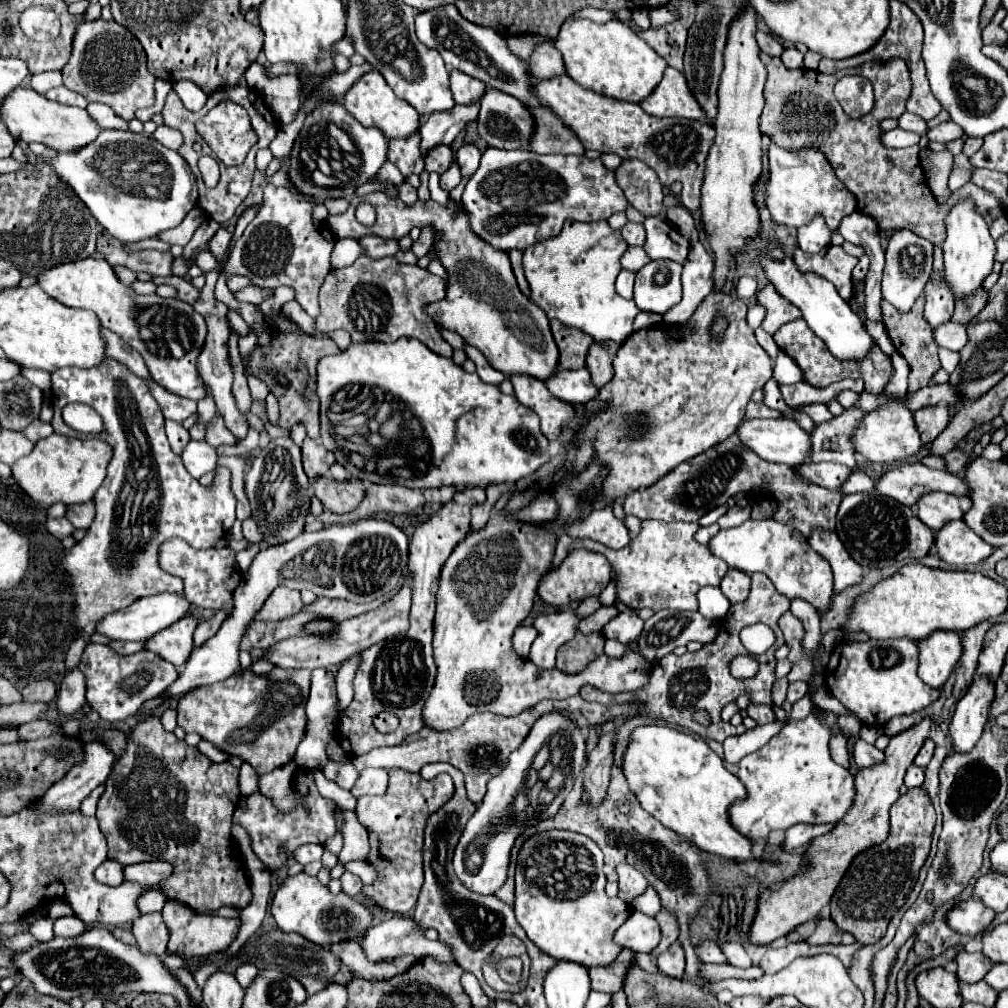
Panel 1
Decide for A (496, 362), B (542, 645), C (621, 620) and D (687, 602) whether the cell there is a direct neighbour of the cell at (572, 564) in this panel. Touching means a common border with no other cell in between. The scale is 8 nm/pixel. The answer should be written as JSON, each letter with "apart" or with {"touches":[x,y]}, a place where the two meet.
{"A":"apart","B":{"touches":[563,606]},"C":"apart","D":{"touches":[588,550]}}

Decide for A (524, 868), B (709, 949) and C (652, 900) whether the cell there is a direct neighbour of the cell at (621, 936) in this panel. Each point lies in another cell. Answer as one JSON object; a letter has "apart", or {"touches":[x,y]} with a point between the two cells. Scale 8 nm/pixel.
{"A":{"touches":[618,928]},"B":"apart","C":{"touches":[643,913]}}

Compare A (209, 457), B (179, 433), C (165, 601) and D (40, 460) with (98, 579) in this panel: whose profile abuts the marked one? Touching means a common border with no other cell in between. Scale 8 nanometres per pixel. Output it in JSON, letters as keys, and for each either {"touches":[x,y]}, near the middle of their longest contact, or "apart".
{"A":{"touches":[186,469]},"B":{"touches":[168,441]},"C":{"touches":[134,602]},"D":{"touches":[108,463]}}

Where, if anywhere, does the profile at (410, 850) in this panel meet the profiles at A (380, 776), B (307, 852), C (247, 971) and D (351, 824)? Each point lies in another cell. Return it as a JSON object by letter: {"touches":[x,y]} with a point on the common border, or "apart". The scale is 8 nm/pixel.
{"A":{"touches":[381,794]},"B":"apart","C":"apart","D":{"touches":[367,833]}}

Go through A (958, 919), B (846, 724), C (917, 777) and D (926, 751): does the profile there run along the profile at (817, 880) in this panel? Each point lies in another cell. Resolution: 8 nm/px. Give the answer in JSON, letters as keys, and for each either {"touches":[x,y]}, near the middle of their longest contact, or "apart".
{"A":"apart","B":"apart","C":{"touches":[906,772]},"D":{"touches":[919,750]}}

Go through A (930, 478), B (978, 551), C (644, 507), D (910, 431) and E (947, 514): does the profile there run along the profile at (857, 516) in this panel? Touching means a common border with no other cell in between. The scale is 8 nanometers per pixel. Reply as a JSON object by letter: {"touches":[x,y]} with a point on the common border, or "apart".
{"A":{"touches":[894,498]},"B":{"touches":[934,541]},"C":{"touches":[836,513]},"D":"apart","E":{"touches":[922,521]}}

